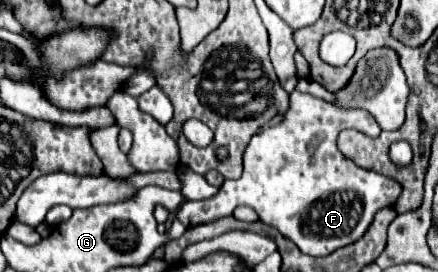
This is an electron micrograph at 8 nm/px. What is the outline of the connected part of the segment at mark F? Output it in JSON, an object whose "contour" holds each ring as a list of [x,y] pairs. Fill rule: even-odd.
{"contour":[[[295,90],[295,92],[291,94],[291,102],[289,102],[289,110],[287,110],[287,114],[285,114],[285,120],[283,120],[279,126],[267,128],[265,132],[255,134],[255,136],[251,138],[251,142],[249,142],[249,146],[245,148],[245,154],[243,154],[243,176],[241,176],[239,180],[225,180],[223,186],[221,186],[221,190],[219,190],[219,194],[213,196],[213,198],[209,198],[209,200],[197,200],[197,202],[191,202],[191,200],[189,200],[189,202],[185,202],[185,204],[181,206],[181,210],[179,210],[179,214],[177,214],[177,218],[181,220],[181,224],[183,224],[185,228],[189,228],[189,226],[197,226],[197,224],[205,224],[205,222],[215,222],[215,220],[219,220],[219,218],[223,218],[223,216],[229,216],[229,214],[233,214],[235,206],[245,204],[245,206],[251,206],[251,208],[259,214],[259,220],[263,220],[265,224],[277,228],[285,238],[289,238],[291,242],[295,242],[297,248],[299,248],[301,252],[309,254],[309,256],[327,256],[327,254],[335,252],[337,248],[343,248],[343,246],[349,246],[349,244],[357,242],[357,240],[367,232],[367,228],[371,226],[375,214],[377,214],[381,208],[393,206],[393,204],[397,202],[397,196],[401,194],[401,184],[399,184],[397,180],[389,178],[389,176],[379,174],[379,172],[365,170],[365,168],[357,166],[353,160],[349,160],[347,156],[343,156],[343,154],[339,152],[339,148],[337,148],[337,134],[339,134],[341,130],[345,130],[345,128],[361,130],[361,132],[367,134],[367,136],[379,136],[379,132],[381,132],[381,128],[375,124],[373,116],[371,116],[369,112],[361,110],[361,108],[351,108],[351,110],[337,108],[337,106],[333,106],[333,104],[329,104],[329,102],[325,102],[325,100],[321,100],[321,98],[317,98],[317,96],[311,96],[311,94],[297,92],[297,90]]]}

